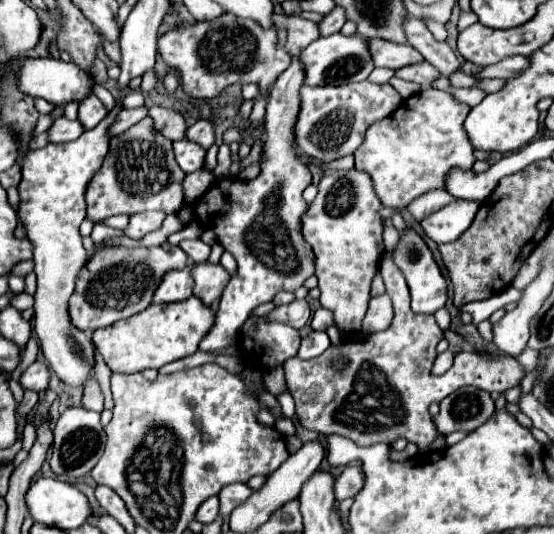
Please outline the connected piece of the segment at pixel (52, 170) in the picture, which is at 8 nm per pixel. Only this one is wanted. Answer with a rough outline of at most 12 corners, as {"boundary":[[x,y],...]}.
{"boundary":[[119,103],[79,139],[29,151],[19,215],[35,245],[35,333],[69,387],[95,365],[67,301],[85,185]]}

